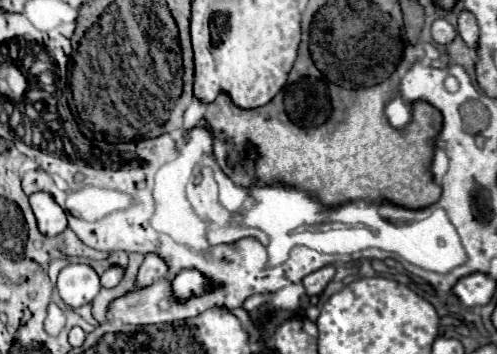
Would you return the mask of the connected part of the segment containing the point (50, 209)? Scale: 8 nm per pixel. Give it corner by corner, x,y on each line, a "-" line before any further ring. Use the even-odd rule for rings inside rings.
33,193
29,197
31,209
37,219
37,227
47,237
57,237
67,229
65,211
47,195
47,193

